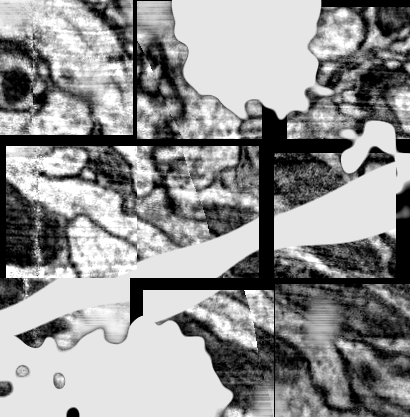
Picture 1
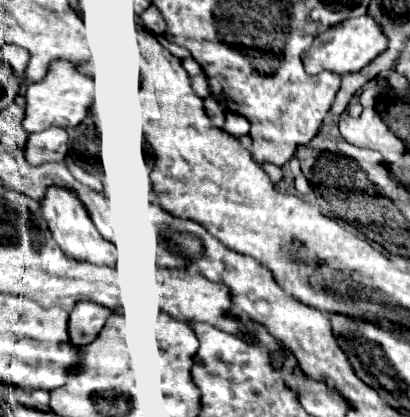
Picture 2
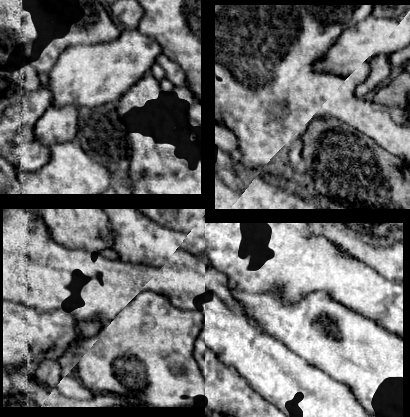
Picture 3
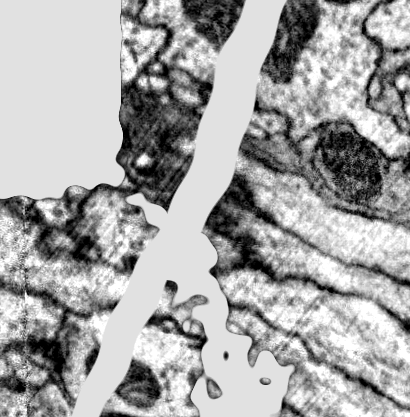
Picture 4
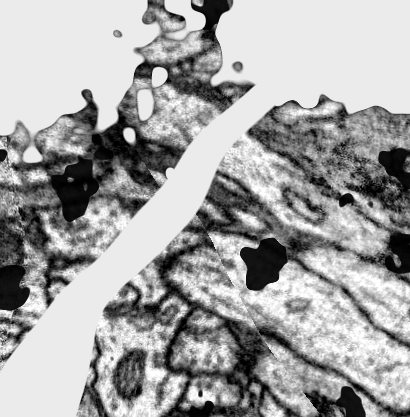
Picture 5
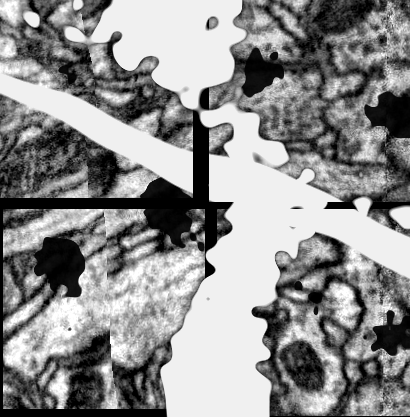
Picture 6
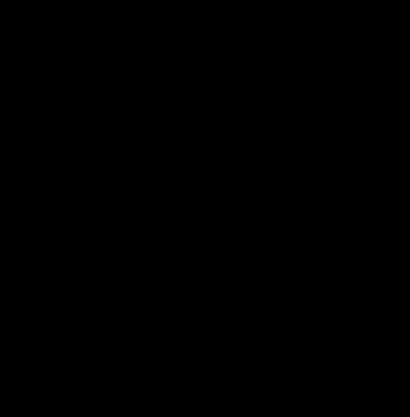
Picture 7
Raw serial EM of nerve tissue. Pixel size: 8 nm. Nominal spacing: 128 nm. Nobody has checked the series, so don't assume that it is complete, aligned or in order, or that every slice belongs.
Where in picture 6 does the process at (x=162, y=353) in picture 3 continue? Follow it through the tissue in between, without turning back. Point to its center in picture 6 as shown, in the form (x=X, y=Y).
(x=311, y=371)

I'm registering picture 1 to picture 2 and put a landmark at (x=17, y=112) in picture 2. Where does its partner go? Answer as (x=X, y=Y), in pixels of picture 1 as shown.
(x=38, y=114)

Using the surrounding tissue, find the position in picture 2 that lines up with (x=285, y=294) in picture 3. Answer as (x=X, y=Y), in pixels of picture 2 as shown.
(x=303, y=286)

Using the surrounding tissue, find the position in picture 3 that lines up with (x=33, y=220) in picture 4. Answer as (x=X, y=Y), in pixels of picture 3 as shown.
(x=35, y=223)

